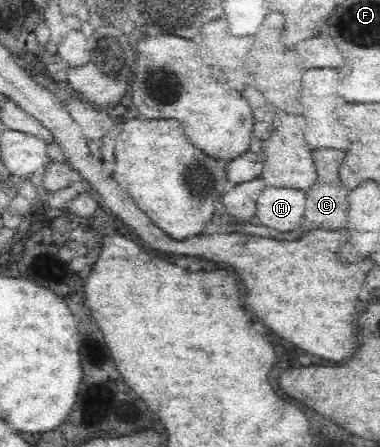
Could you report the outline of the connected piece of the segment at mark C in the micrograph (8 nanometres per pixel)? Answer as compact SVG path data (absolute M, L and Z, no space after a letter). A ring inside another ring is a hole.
M320 148L311 150L312 159L317 169L317 178L306 190L306 209L304 219L310 221L314 227L323 229L343 229L348 223L348 196L347 191L340 185L338 169L344 161L344 151Z

